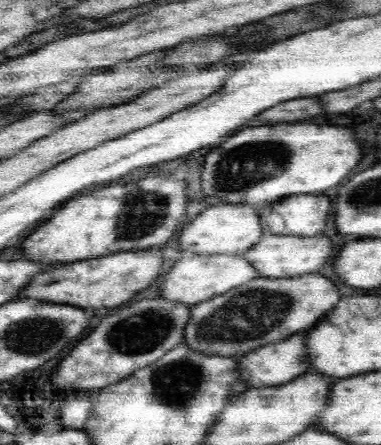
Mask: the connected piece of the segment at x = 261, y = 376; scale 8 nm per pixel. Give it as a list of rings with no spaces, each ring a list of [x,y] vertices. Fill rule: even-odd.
[[[305,334],[291,335],[285,340],[267,344],[263,348],[257,348],[239,358],[237,364],[240,370],[241,381],[250,387],[276,387],[290,380],[297,379],[303,372],[312,370],[307,358],[307,346],[305,346]],[[287,380],[287,382],[285,382]]]

